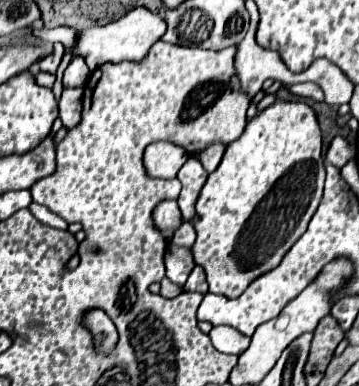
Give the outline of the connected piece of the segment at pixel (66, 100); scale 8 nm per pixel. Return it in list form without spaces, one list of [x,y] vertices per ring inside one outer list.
[[[78,86],[64,90],[60,96],[60,120],[68,130],[78,126],[82,120],[82,92],[84,88]]]

